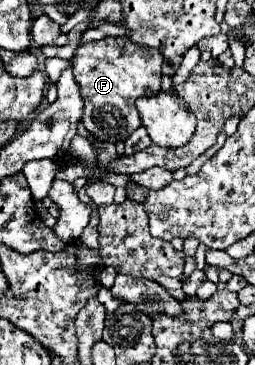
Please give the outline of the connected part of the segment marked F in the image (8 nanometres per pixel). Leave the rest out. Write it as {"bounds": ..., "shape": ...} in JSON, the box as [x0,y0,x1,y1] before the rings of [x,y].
{"bounds":[71,36,163,142],"shape":[[[125,36],[81,44],[73,52],[71,66],[85,102],[83,126],[101,142],[123,142],[141,126],[135,100],[155,96],[161,90],[161,62],[163,56],[159,50],[133,44]]]}

